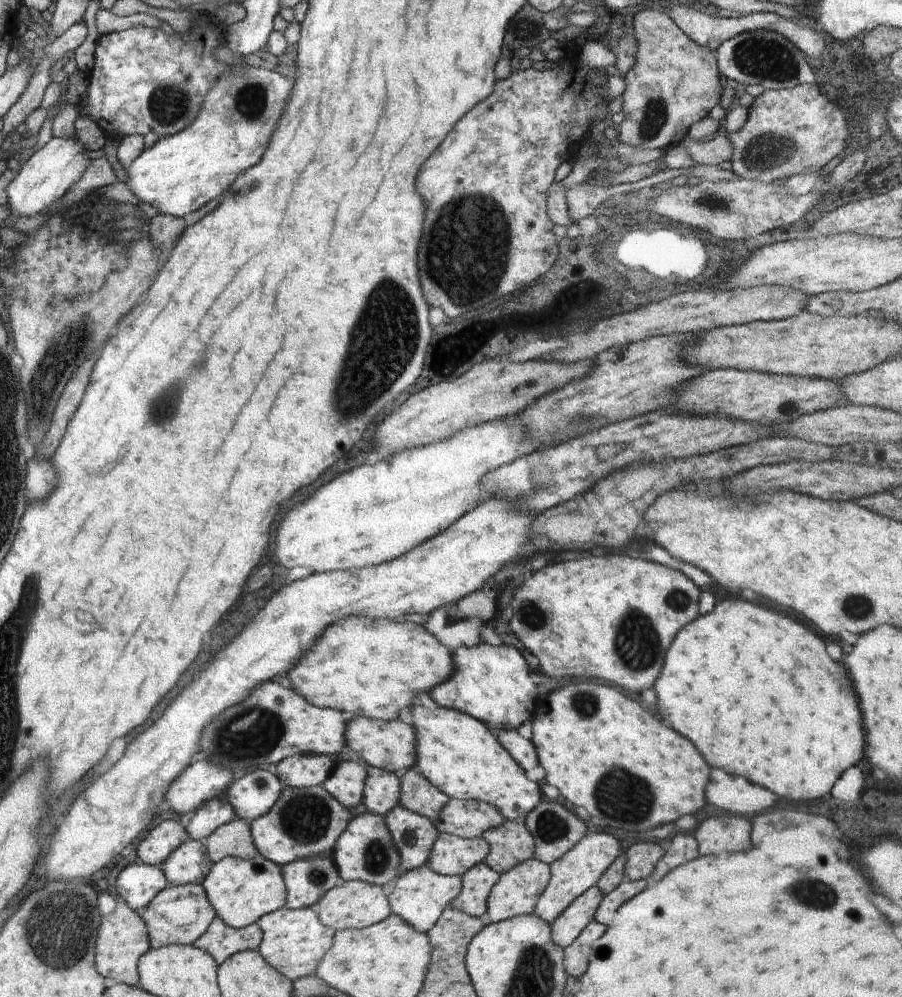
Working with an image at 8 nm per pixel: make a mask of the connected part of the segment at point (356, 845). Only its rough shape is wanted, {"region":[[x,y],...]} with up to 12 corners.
{"region":[[358,814],[331,857],[343,881],[381,887],[400,853],[384,822]]}

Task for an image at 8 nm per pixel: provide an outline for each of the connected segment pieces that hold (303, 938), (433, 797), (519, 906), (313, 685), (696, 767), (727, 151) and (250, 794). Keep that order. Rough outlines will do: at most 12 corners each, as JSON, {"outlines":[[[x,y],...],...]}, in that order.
{"outlines":[[[311,907],[256,922],[257,950],[291,981],[315,974],[335,930]],[[414,767],[399,779],[399,804],[434,822],[449,796]],[[534,857],[501,874],[486,921],[530,916],[550,867]],[[346,616],[288,670],[306,702],[383,721],[452,676],[422,625]],[[608,684],[560,686],[532,738],[602,828],[706,804],[696,746]],[[728,136],[692,140],[680,145],[696,165],[719,165],[731,160]],[[254,768],[228,787],[236,818],[264,816],[283,789],[267,768]]]}

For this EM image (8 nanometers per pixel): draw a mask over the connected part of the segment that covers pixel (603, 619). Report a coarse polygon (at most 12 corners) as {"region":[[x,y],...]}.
{"region":[[612,550],[550,564],[509,625],[560,678],[652,688],[700,588]]}

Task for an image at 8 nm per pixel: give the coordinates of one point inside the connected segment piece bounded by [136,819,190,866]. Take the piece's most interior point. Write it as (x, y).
(160, 842)

